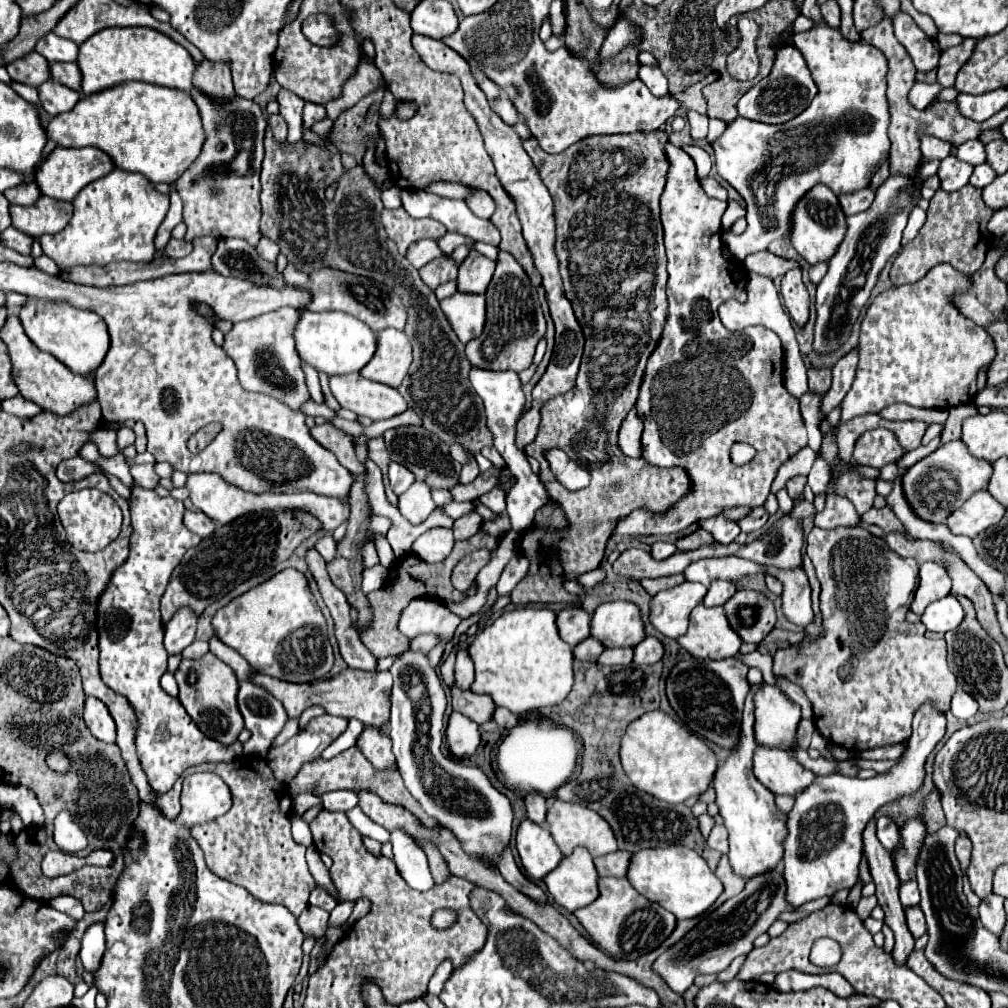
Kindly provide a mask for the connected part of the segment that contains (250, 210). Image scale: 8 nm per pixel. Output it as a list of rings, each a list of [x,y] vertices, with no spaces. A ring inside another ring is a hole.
[[[191,90],[191,96],[199,106],[207,140],[201,154],[175,182],[177,192],[183,200],[183,222],[187,224],[185,240],[193,240],[195,236],[235,236],[247,240],[251,246],[257,246],[257,242],[261,240],[259,172],[263,162],[263,136],[267,126],[261,108],[255,102],[239,96],[237,102],[229,102],[229,106],[213,106],[207,98],[201,98],[197,90]],[[241,152],[247,156],[247,166],[243,166],[243,170],[233,166],[233,160],[237,160]]]

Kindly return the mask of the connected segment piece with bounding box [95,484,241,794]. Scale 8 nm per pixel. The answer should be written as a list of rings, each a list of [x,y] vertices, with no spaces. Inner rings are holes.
[[[133,484],[131,488],[131,521],[133,532],[129,543],[129,556],[111,576],[109,586],[101,592],[99,602],[97,602],[97,632],[99,632],[99,670],[103,682],[123,694],[131,706],[137,710],[139,716],[139,728],[137,728],[137,752],[139,760],[143,764],[143,770],[149,778],[149,784],[153,786],[155,792],[163,794],[167,792],[175,780],[185,772],[185,768],[191,768],[201,762],[233,762],[241,756],[241,742],[233,742],[231,746],[225,746],[213,738],[207,738],[197,724],[189,718],[185,708],[181,706],[179,698],[169,696],[161,684],[159,678],[167,670],[167,650],[163,646],[163,622],[161,622],[161,612],[159,612],[159,600],[165,592],[165,586],[175,570],[175,566],[181,562],[183,554],[197,546],[201,538],[193,534],[191,530],[185,528],[183,524],[183,512],[185,506],[179,500],[173,498],[161,498],[155,494],[155,490],[141,488],[139,484]]]

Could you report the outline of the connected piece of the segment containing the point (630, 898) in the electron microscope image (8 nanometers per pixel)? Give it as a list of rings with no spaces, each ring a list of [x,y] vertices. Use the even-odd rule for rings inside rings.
[[[599,878],[599,898],[573,914],[601,950],[615,958],[629,960],[635,960],[661,946],[677,924],[677,918],[669,910],[641,896],[633,886],[629,886],[627,878]]]

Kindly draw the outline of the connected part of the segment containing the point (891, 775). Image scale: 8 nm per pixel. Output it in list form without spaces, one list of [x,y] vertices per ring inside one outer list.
[[[925,702],[913,718],[913,734],[901,756],[901,762],[887,774],[869,780],[847,778],[841,774],[819,776],[809,790],[795,798],[795,806],[787,818],[787,836],[783,840],[785,862],[785,900],[797,908],[821,896],[833,896],[843,888],[853,888],[859,880],[859,862],[863,856],[861,832],[873,814],[887,802],[915,792],[923,784],[923,764],[929,752],[945,736],[945,714],[933,704]]]

